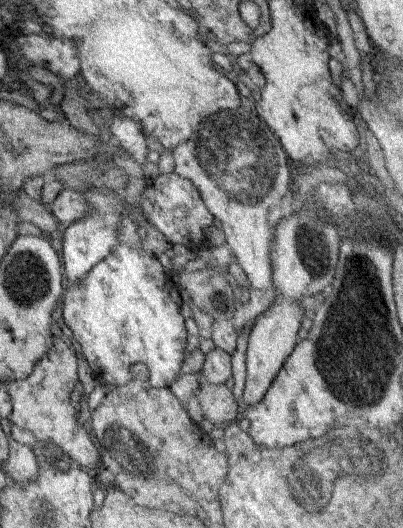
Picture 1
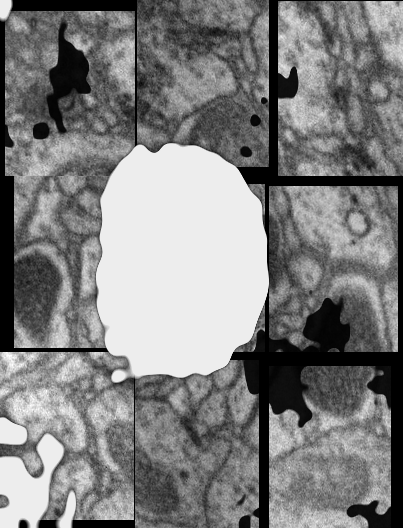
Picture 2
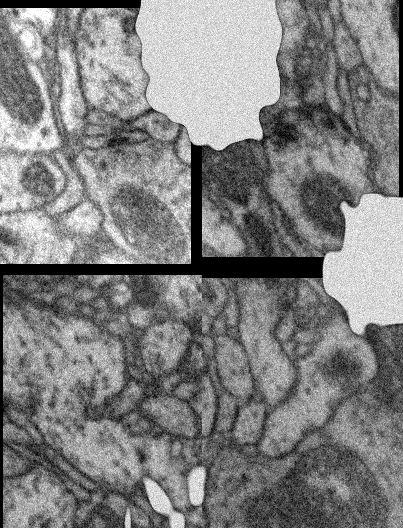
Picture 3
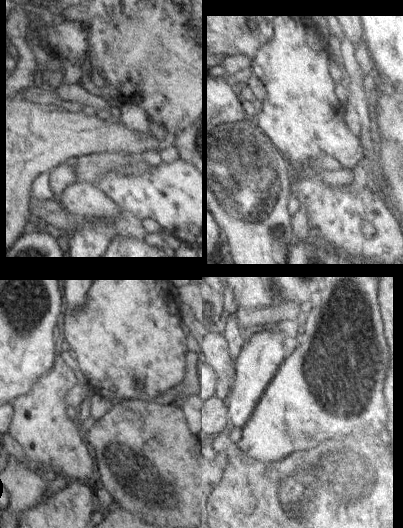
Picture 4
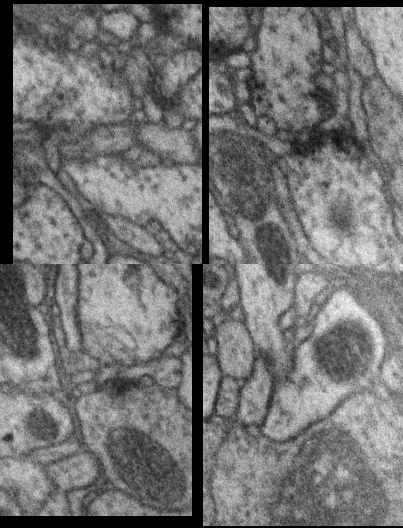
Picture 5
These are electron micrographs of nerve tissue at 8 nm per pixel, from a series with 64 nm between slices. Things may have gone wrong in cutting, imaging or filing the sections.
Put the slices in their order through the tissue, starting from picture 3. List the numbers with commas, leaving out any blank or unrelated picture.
3, 5, 2, 4, 1

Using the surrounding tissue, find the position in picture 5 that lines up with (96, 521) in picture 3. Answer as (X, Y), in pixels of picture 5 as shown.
(107, 250)

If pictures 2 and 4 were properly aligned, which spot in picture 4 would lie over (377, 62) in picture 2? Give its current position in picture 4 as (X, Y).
(373, 76)

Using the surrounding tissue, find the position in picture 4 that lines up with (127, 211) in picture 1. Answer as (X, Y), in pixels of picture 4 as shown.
(133, 204)

